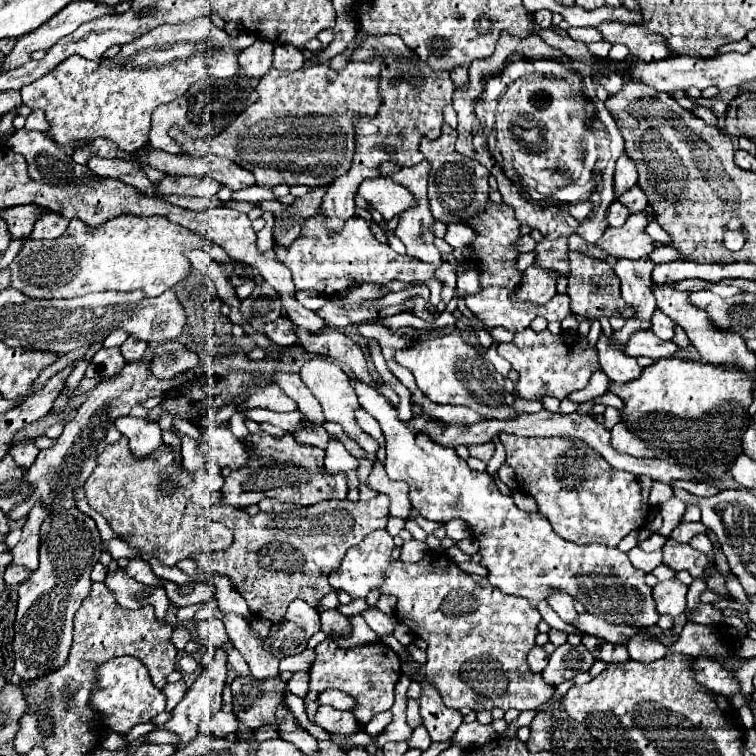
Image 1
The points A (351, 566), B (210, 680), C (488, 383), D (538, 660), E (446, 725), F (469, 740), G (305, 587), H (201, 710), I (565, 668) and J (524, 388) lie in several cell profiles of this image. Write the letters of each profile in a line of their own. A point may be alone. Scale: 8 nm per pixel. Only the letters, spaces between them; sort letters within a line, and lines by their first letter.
A
B H
C
D
E
F
G
I
J

